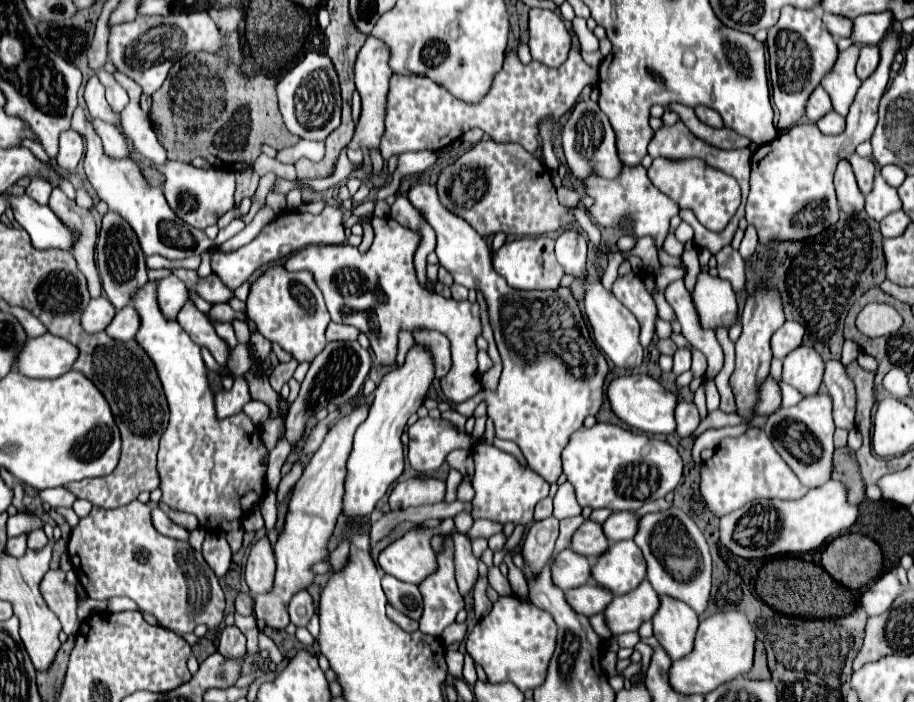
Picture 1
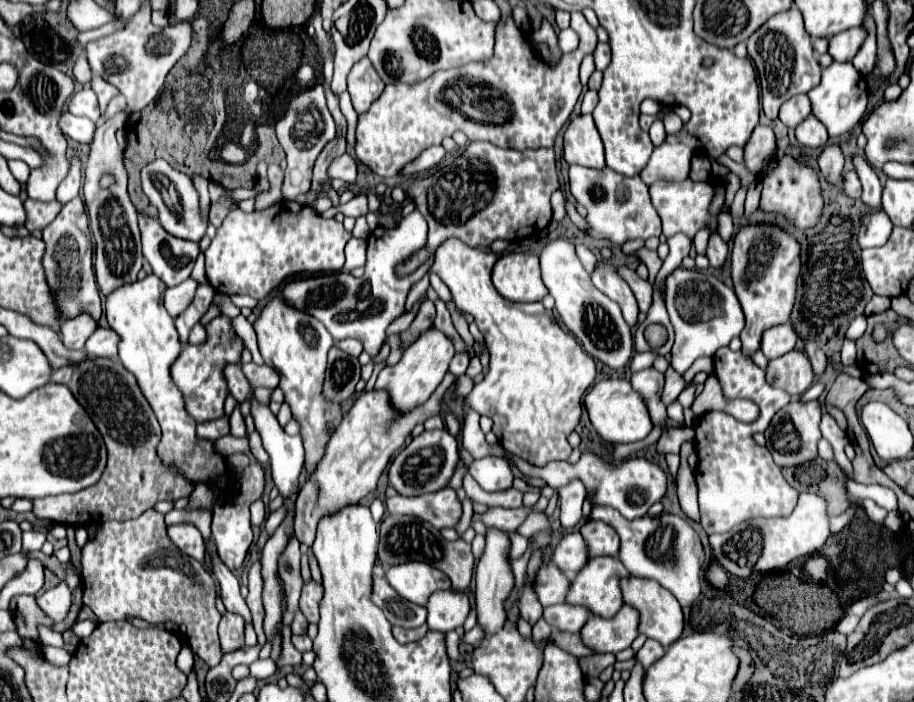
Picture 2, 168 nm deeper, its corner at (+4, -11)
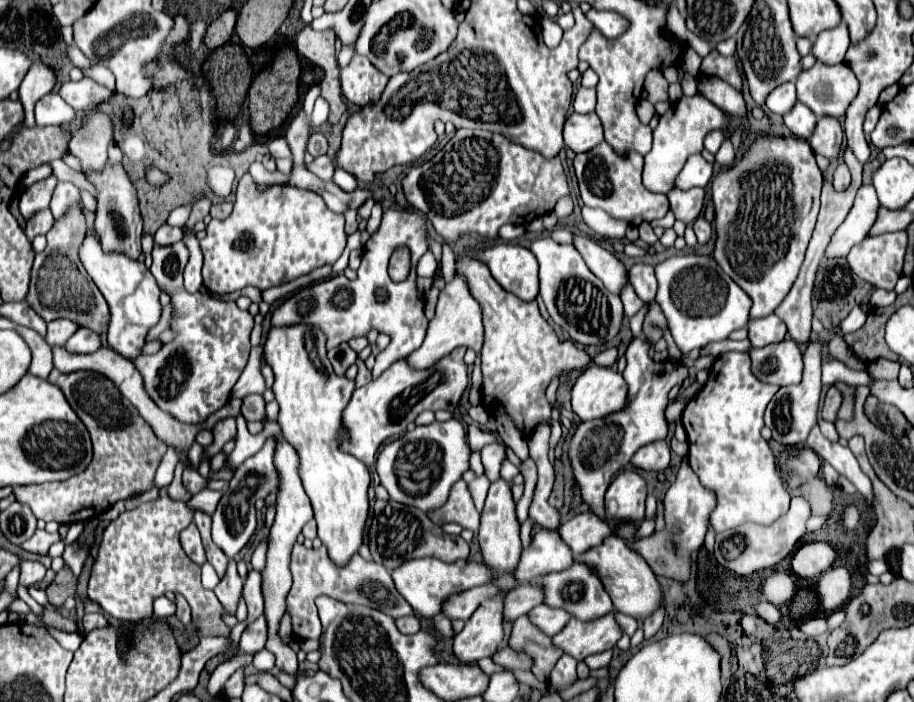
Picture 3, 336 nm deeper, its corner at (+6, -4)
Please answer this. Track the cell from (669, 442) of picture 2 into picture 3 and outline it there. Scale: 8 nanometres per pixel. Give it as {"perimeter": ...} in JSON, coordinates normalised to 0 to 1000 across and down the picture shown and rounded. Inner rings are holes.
{"perimeter":[[[719,627],[699,638],[690,661],[701,670],[728,670],[732,664],[732,647],[734,647],[732,632],[728,627]]]}

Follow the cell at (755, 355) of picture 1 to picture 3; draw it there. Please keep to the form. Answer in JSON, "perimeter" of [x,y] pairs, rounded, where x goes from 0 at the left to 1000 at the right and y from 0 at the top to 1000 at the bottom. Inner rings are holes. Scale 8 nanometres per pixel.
{"perimeter":[[[830,194],[828,202],[822,208],[822,214],[813,222],[813,228],[806,228],[800,239],[789,242],[782,254],[780,254],[780,288],[782,288],[782,370],[787,373],[787,379],[791,382],[791,387],[804,402],[809,405],[809,410],[813,410],[817,416],[817,422],[824,427],[824,439],[822,439],[822,450],[819,453],[837,453],[841,447],[848,444],[848,439],[854,433],[857,422],[861,422],[861,416],[865,413],[865,405],[870,402],[870,393],[874,390],[874,382],[879,376],[879,365],[883,356],[883,348],[887,342],[889,325],[894,319],[894,305],[896,305],[896,279],[898,279],[898,262],[900,262],[900,251],[898,242],[892,231],[889,214],[881,199],[870,199],[870,197],[844,197],[844,194]]]}

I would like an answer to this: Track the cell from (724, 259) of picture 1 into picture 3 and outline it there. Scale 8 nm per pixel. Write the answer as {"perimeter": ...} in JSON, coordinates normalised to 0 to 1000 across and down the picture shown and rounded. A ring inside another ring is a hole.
{"perimeter":[[[767,308],[760,313],[758,328],[760,328],[760,333],[763,333],[765,348],[774,348],[774,345],[778,342],[778,336],[780,336],[780,325],[778,325],[778,319],[776,319],[771,311],[767,311]]]}

